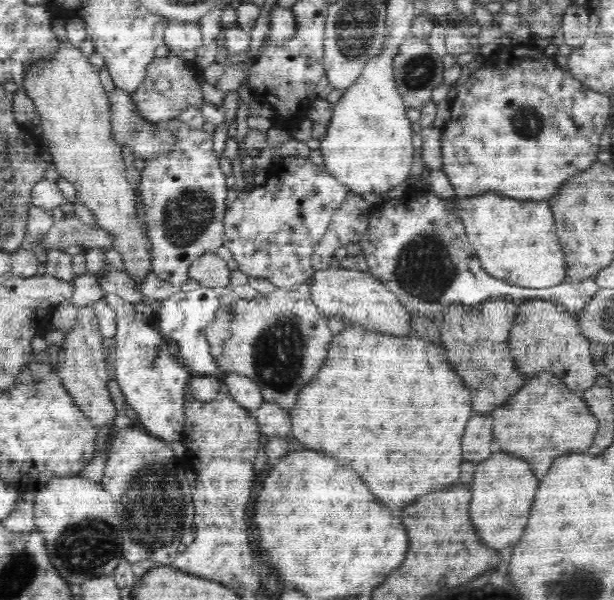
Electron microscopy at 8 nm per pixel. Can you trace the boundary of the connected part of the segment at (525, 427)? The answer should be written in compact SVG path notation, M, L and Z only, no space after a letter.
M546 370L536 373L516 395L492 413L494 437L500 443L500 451L526 459L538 479L548 473L556 457L587 451L598 431L598 420L582 395L578 397L558 376Z

